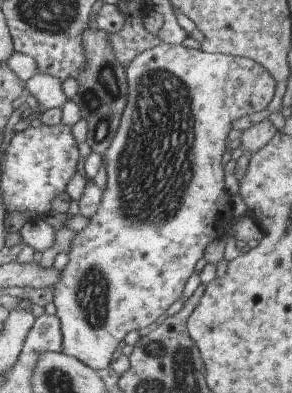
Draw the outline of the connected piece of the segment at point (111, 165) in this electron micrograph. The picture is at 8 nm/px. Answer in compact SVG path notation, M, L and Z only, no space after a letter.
M159 43L153 48L138 54L130 63L124 66L127 96L118 129L105 151L104 167L106 169L106 185L101 190L101 202L95 216L88 217L87 228L79 231L72 240L68 263L59 273L58 283L53 287L52 302L56 307L57 320L61 329L62 353L73 357L91 370L106 369L112 360L112 353L118 347L120 340L131 330L142 330L156 322L172 303L182 294L188 277L193 274L194 266L203 256L203 251L211 240L218 239L232 218L230 195L224 189L222 150L226 142L226 134L230 124L242 116L266 109L273 98L275 83L268 72L252 60L226 55L225 53L206 53L202 50L186 49L181 45Z

